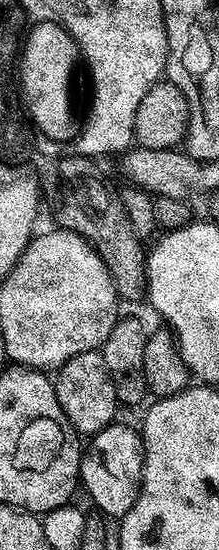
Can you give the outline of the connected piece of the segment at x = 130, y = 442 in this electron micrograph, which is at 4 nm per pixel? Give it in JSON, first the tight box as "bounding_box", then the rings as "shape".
{"bounding_box":[79,420,145,520],"shape":[[[117,420],[88,439],[81,455],[79,482],[102,515],[120,520],[139,496],[141,474],[144,470],[145,444],[142,435],[138,431],[136,434],[131,427],[124,426],[121,420]]]}

